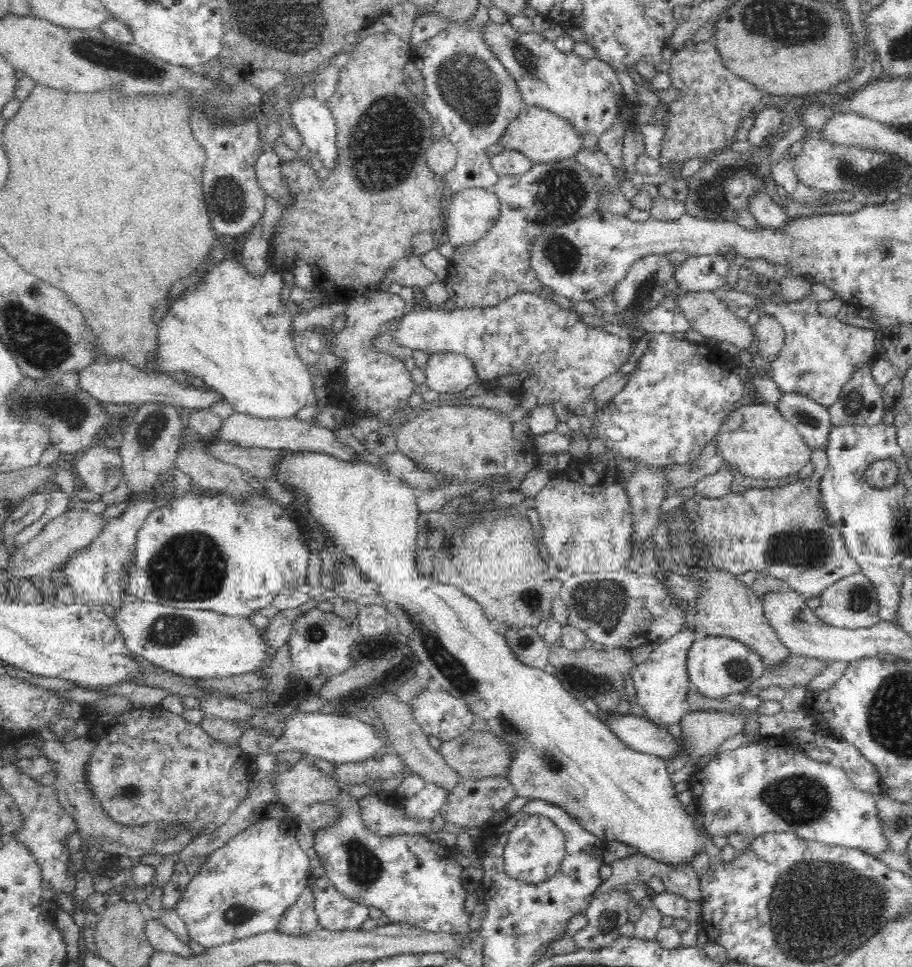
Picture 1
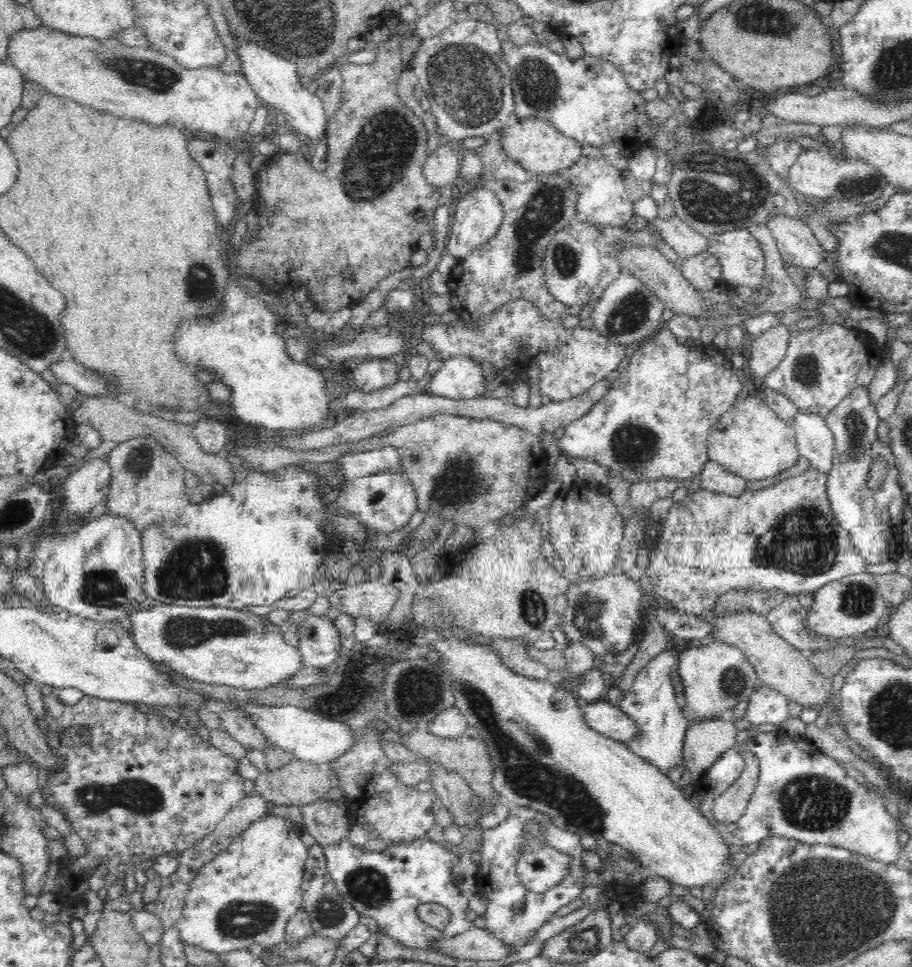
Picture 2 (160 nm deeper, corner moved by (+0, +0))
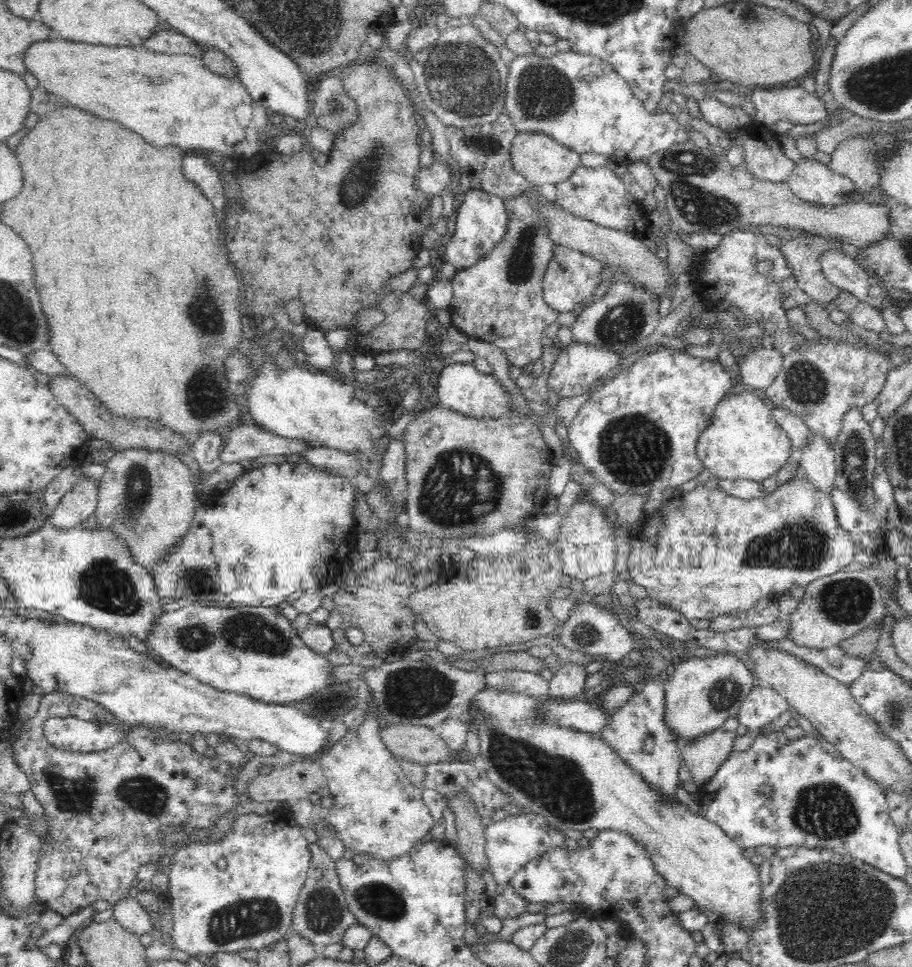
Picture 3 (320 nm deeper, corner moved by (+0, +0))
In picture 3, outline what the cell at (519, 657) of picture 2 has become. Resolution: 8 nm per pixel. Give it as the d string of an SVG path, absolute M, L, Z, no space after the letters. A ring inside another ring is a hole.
M494 670L485 674L486 684L499 690L514 690L521 694L549 695L549 683L541 673L526 670Z

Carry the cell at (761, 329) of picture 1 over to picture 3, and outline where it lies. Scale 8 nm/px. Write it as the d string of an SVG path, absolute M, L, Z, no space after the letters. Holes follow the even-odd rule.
M771 343L753 348L746 354L744 362L738 364L737 372L741 374L744 388L763 393L783 367L782 352Z

